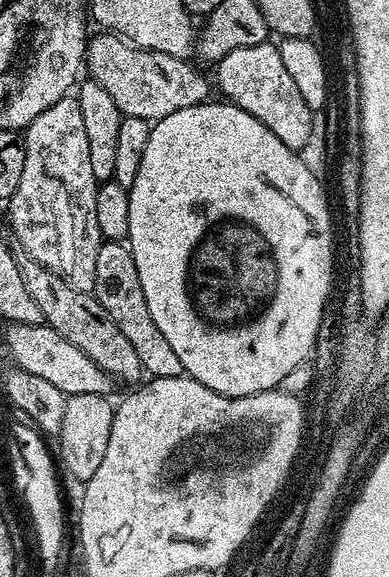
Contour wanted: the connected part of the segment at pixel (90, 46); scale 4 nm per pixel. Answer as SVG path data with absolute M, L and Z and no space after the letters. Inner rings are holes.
M109 30L99 33L99 36L91 35L86 41L84 68L89 79L100 82L100 86L108 90L112 102L116 102L123 116L153 122L168 118L168 114L176 110L205 104L211 99L211 81L210 84L206 81L206 76L197 68L197 63L189 64L189 59L180 56L140 48Z

